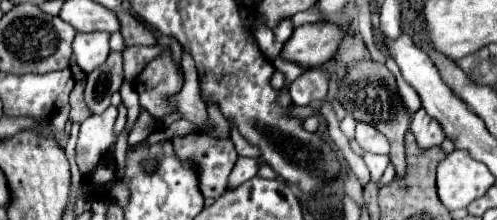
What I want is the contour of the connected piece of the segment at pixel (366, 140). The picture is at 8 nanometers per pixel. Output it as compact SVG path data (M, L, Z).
M364 122L356 124L356 140L366 152L388 154L388 148L390 148L388 140L384 140L384 134L376 132L376 128L372 128L370 124L364 124Z

